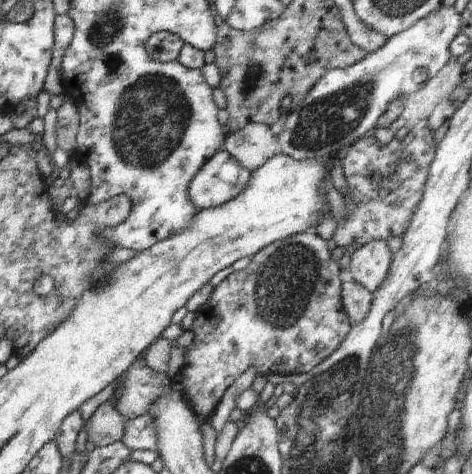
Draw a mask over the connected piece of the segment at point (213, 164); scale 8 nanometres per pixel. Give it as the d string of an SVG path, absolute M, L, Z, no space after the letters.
M224 150L216 151L189 184L188 194L197 209L213 209L246 190L251 172Z

